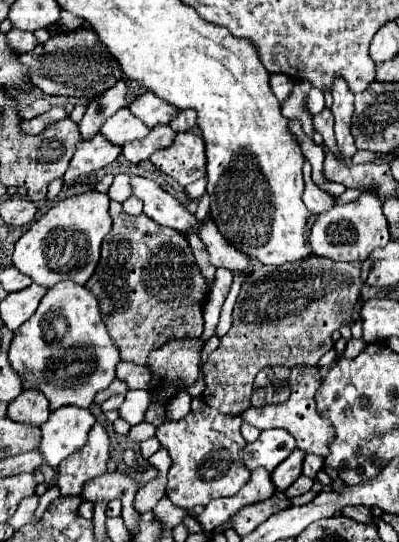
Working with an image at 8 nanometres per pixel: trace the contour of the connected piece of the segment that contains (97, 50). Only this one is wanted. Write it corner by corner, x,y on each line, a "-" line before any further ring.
90,27
38,43
32,51
18,55
18,61
28,69
32,85
42,89
46,95
98,97
124,77
116,57
100,43
98,35

